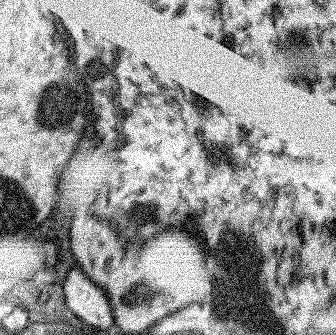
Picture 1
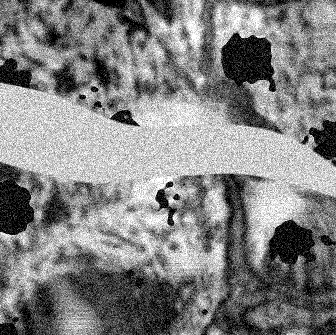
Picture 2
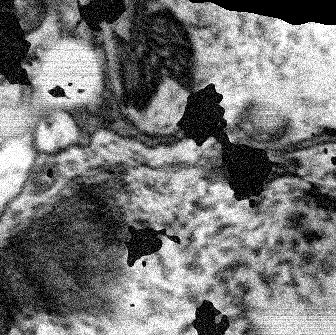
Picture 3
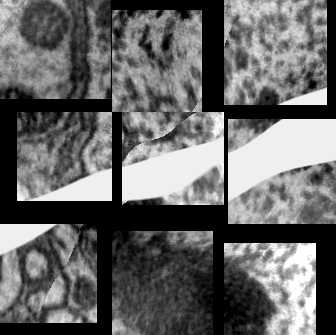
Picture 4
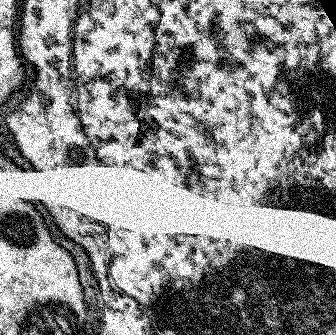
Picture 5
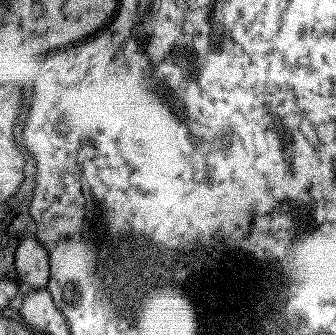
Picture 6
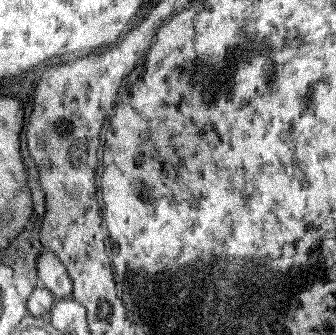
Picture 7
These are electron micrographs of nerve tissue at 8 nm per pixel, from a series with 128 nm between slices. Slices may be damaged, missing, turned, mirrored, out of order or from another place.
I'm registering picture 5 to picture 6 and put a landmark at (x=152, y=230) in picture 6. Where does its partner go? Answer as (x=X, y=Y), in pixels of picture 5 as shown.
(x=208, y=273)

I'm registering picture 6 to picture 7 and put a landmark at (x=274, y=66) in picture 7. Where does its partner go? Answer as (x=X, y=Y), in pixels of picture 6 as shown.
(x=245, y=58)

